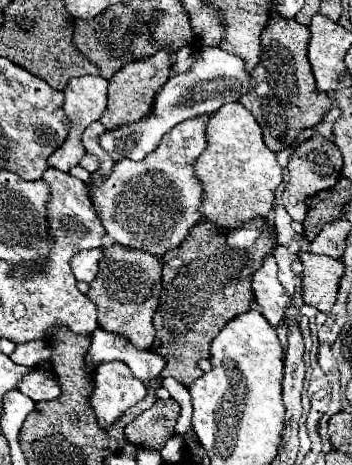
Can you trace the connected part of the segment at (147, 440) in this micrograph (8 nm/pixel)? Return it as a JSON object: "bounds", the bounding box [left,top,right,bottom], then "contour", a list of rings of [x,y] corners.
{"bounds":[125,399,179,449],"contour":[[[175,399],[157,401],[151,409],[143,411],[133,423],[125,427],[129,443],[135,447],[161,449],[165,441],[175,435],[175,423],[179,417],[179,405]]]}

